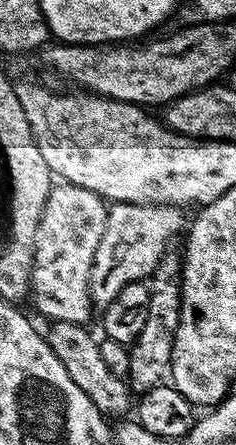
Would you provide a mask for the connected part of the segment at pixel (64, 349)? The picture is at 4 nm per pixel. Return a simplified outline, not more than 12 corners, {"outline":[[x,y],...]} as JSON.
{"outline":[[54,321],[47,345],[105,418],[126,417],[133,393],[110,373],[84,325]]}

